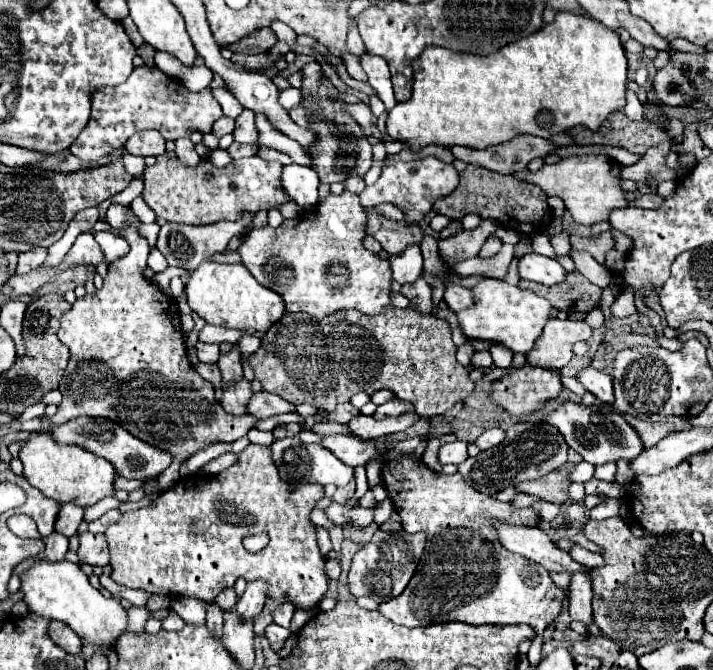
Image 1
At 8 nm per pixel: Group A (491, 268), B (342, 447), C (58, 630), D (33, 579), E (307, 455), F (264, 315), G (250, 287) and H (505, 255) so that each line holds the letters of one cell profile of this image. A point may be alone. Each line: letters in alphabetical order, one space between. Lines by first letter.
A H
B
C
D
E
F G

